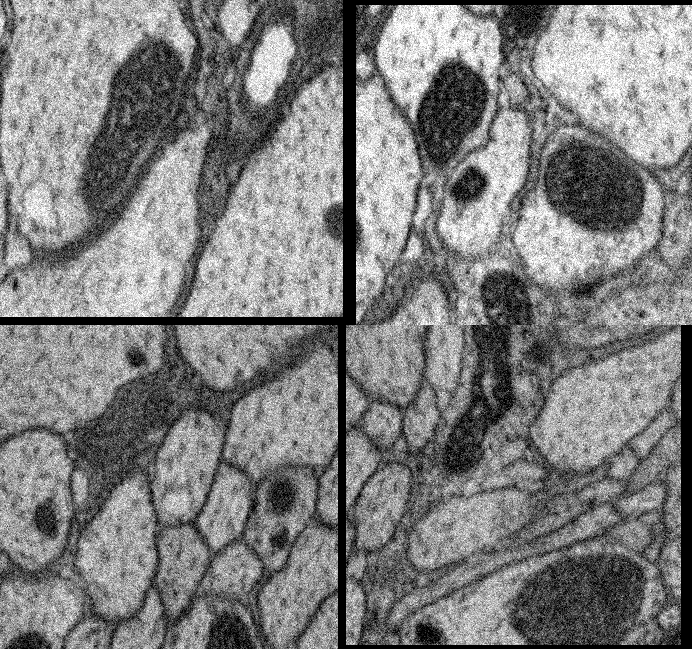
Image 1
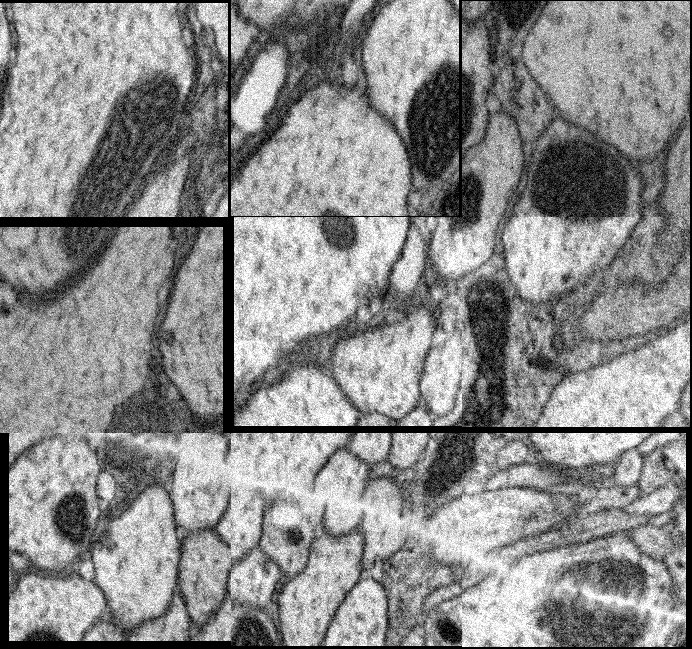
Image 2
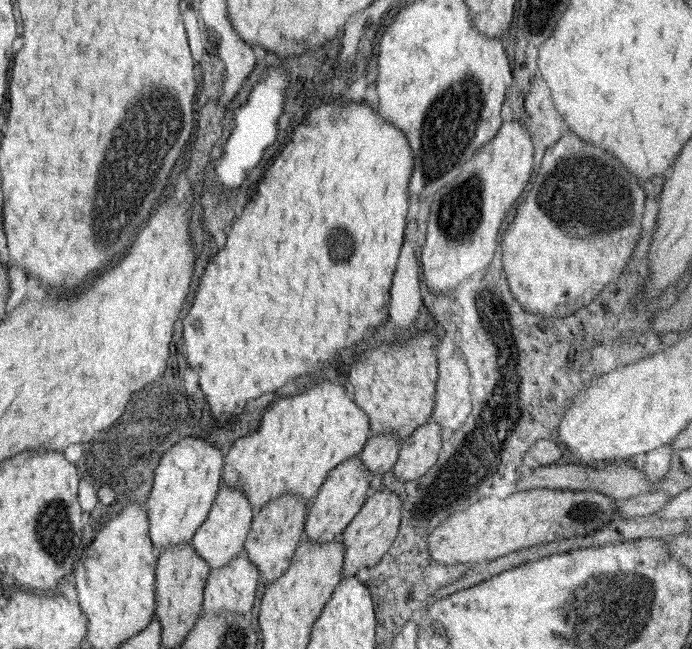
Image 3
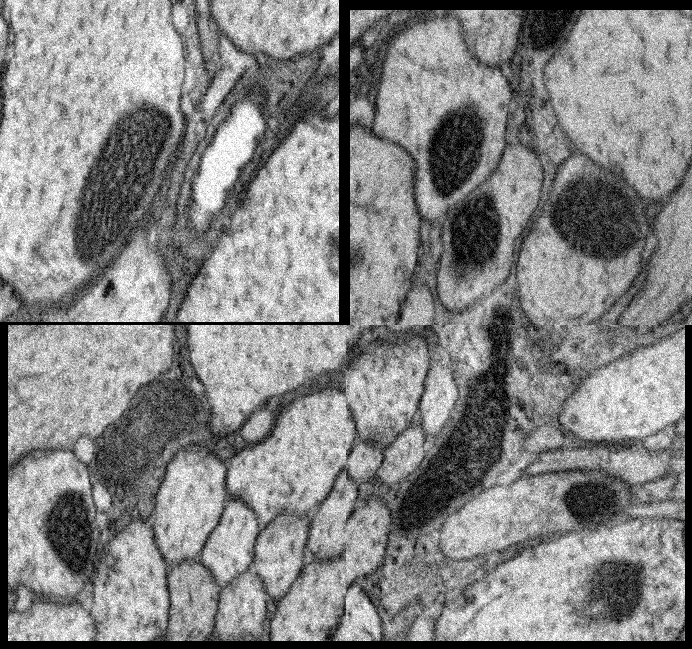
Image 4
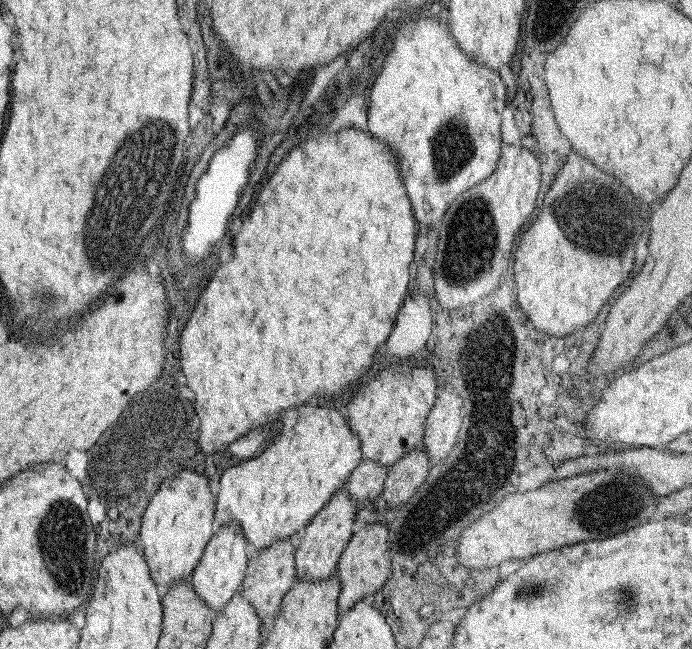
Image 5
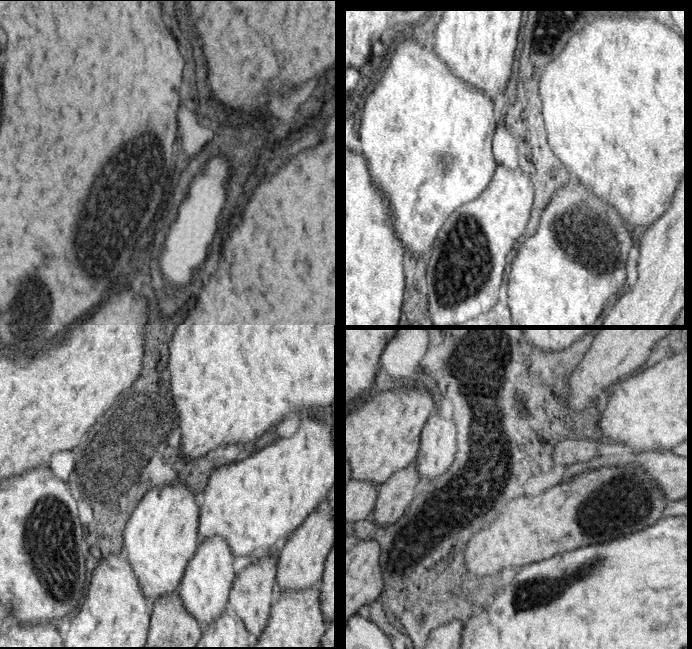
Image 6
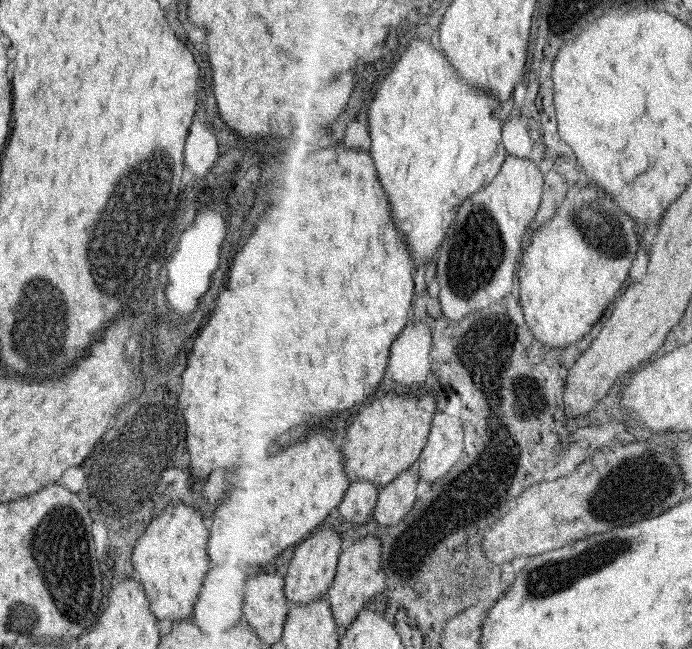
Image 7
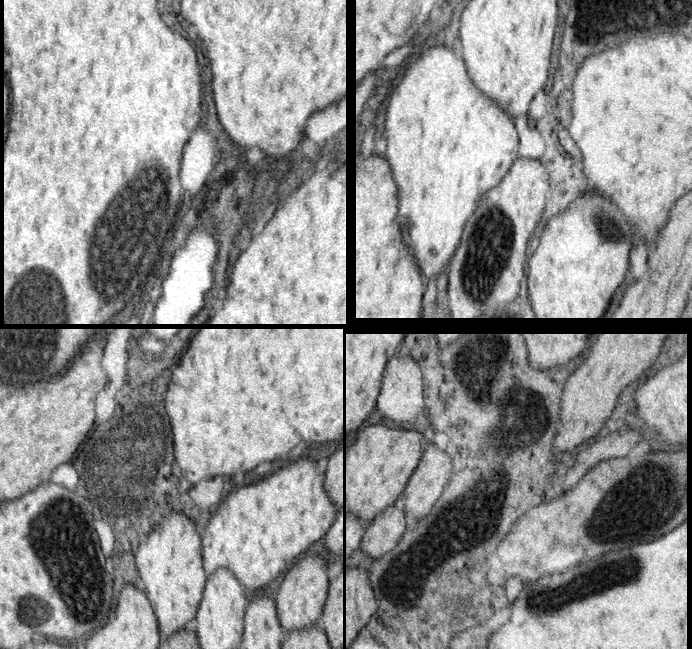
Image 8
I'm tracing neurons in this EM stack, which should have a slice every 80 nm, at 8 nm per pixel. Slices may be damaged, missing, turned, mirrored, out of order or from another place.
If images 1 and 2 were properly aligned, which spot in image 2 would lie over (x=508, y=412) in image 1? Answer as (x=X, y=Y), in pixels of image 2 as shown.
(x=500, y=415)

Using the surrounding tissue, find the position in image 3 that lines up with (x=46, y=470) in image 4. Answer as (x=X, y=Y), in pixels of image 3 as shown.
(x=33, y=476)

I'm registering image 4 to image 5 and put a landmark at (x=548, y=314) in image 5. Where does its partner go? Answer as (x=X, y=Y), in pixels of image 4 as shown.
(x=552, y=324)

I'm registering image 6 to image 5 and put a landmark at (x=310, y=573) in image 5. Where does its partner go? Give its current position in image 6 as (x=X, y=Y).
(x=297, y=570)

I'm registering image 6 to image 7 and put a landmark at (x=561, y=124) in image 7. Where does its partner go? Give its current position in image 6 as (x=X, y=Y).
(x=552, y=142)

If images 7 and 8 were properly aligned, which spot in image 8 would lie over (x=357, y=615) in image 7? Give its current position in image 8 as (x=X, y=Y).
(x=351, y=633)

